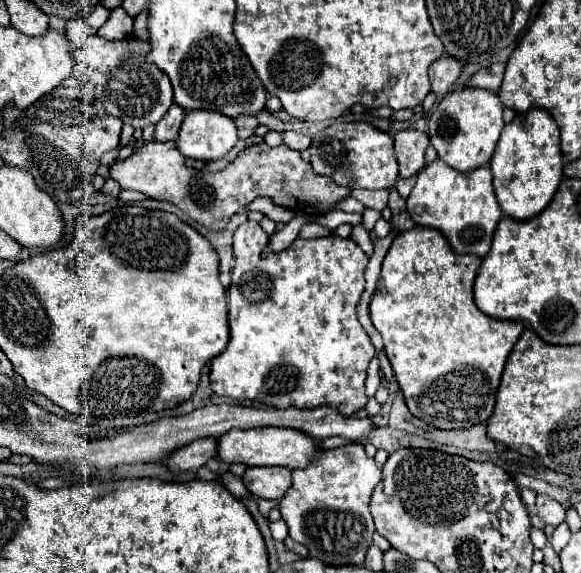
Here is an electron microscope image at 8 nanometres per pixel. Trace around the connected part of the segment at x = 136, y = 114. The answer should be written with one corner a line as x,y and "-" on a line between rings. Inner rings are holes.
99,35
89,37
81,47
73,51
75,55
75,79
81,83
91,83
95,87
95,99
99,99
105,111
119,117
123,123
143,129
157,123
173,103
173,89
169,77
145,61
151,45
145,39
129,37
125,41
107,41

